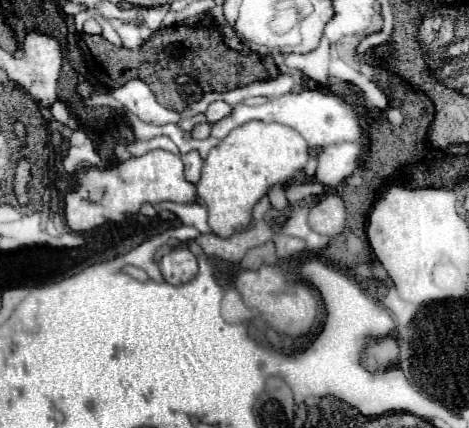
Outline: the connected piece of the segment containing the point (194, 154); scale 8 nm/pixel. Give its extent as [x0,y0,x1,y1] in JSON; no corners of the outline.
[181,150,203,184]

